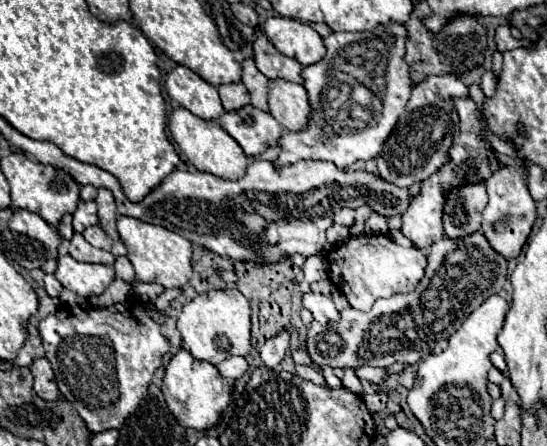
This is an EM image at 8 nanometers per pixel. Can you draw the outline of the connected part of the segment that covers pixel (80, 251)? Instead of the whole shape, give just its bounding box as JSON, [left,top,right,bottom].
[68,233,114,265]

